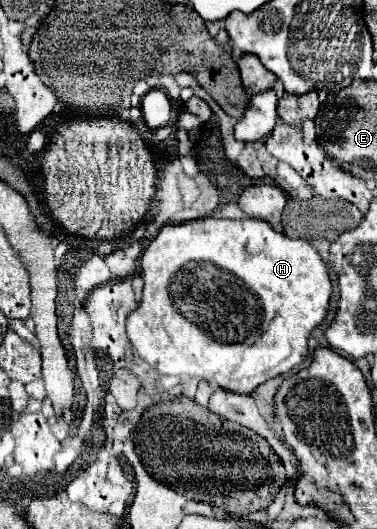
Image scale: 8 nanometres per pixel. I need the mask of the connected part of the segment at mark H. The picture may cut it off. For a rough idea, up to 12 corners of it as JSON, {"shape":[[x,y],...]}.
{"shape":[[260,219],[164,225],[126,331],[248,395],[326,319],[320,253]]}

